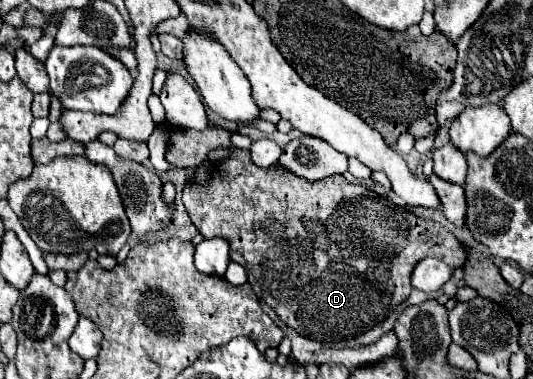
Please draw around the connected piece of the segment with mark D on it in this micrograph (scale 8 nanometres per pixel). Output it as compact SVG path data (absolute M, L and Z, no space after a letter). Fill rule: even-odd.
M171 123L163 125L169 135L165 159L175 167L189 171L183 187L183 203L193 225L205 239L219 235L229 241L229 257L245 267L253 293L261 301L267 301L279 319L299 335L315 341L345 341L365 333L373 325L385 321L393 309L409 297L409 277L419 259L434 257L453 269L461 267L467 259L467 253L457 237L445 227L415 217L411 211L393 205L387 197L381 197L363 185L347 183L347 179L341 175L309 183L289 173L279 163L267 169L253 165L249 151L235 147L231 149L231 135L223 127L193 131ZM219 147L229 149L229 155L213 161L209 181L199 183L195 179L195 169L203 163L209 163L209 151Z

